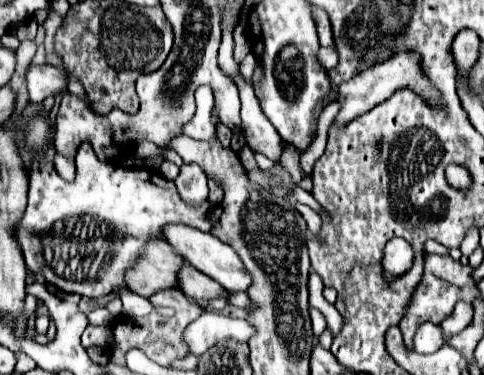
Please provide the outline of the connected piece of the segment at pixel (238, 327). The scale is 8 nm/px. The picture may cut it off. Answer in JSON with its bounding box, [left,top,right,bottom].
[183,310,255,356]

